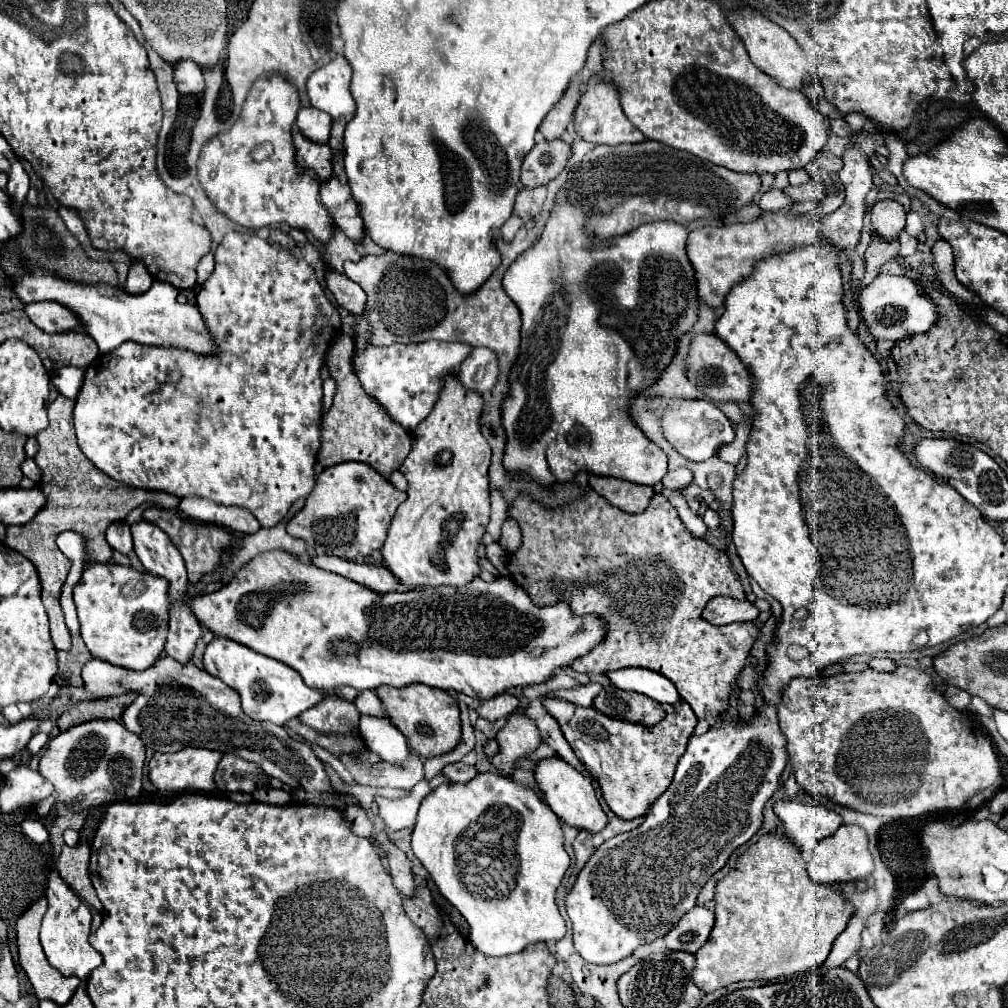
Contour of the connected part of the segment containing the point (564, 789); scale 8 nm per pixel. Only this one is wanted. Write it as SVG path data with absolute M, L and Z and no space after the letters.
M560 758L540 760L538 766L536 766L534 776L536 776L536 782L538 782L542 794L544 794L546 804L552 808L552 812L564 824L568 824L572 828L578 828L578 830L588 830L590 834L598 834L600 828L604 828L608 818L606 818L606 812L602 810L602 806L596 798L592 780L588 776L580 774L578 770L574 770L570 764L566 764Z

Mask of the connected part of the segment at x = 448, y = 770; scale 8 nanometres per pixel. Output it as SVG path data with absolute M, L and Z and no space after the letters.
M456 762L456 764L444 766L442 776L446 776L450 782L468 782L468 780L472 780L476 776L476 768L466 766L462 762Z

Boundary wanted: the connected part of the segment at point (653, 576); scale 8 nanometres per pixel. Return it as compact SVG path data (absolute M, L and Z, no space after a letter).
M588 490L578 500L560 508L548 508L522 492L510 506L508 518L516 520L522 530L520 548L514 554L508 554L508 572L510 578L524 588L530 600L540 608L566 600L576 616L592 614L606 624L602 644L574 660L574 672L606 674L622 668L648 668L660 672L676 686L698 720L706 720L710 726L720 726L722 714L730 708L730 694L760 632L754 622L712 626L702 618L704 606L714 596L746 600L742 582L724 550L718 550L688 532L676 514L676 508L662 494L654 494L644 512L626 514L608 504L594 490Z

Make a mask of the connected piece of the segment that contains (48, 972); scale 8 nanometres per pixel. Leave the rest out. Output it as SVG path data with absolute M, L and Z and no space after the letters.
M28 908L28 910L22 914L22 918L18 918L18 922L16 922L18 954L20 954L18 960L20 960L20 966L24 968L28 980L30 980L34 992L36 992L36 996L38 996L40 1000L42 1000L42 998L50 998L52 1002L56 1002L58 1006L62 1006L62 1004L70 1002L72 994L74 994L76 988L80 986L80 980L78 980L76 976L66 978L66 976L62 976L58 970L54 970L54 968L48 964L48 960L46 960L46 956L44 956L44 952L42 952L40 940L38 940L38 930L40 930L42 918L44 918L44 908Z

